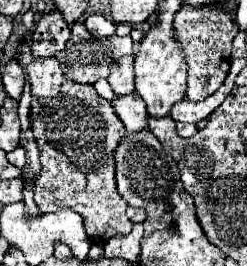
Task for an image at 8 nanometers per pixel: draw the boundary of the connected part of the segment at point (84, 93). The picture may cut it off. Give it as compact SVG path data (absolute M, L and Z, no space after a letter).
M25 42L19 44L19 62L29 72L31 80L31 126L40 150L41 176L35 182L35 204L39 212L53 212L59 208L73 208L81 218L89 240L105 242L115 234L129 234L133 222L125 216L127 204L115 190L115 168L113 168L113 152L119 144L119 138L125 136L125 128L119 116L111 110L113 106L103 100L91 84L77 84L63 76L61 66L55 58L35 59L29 54L29 46Z

